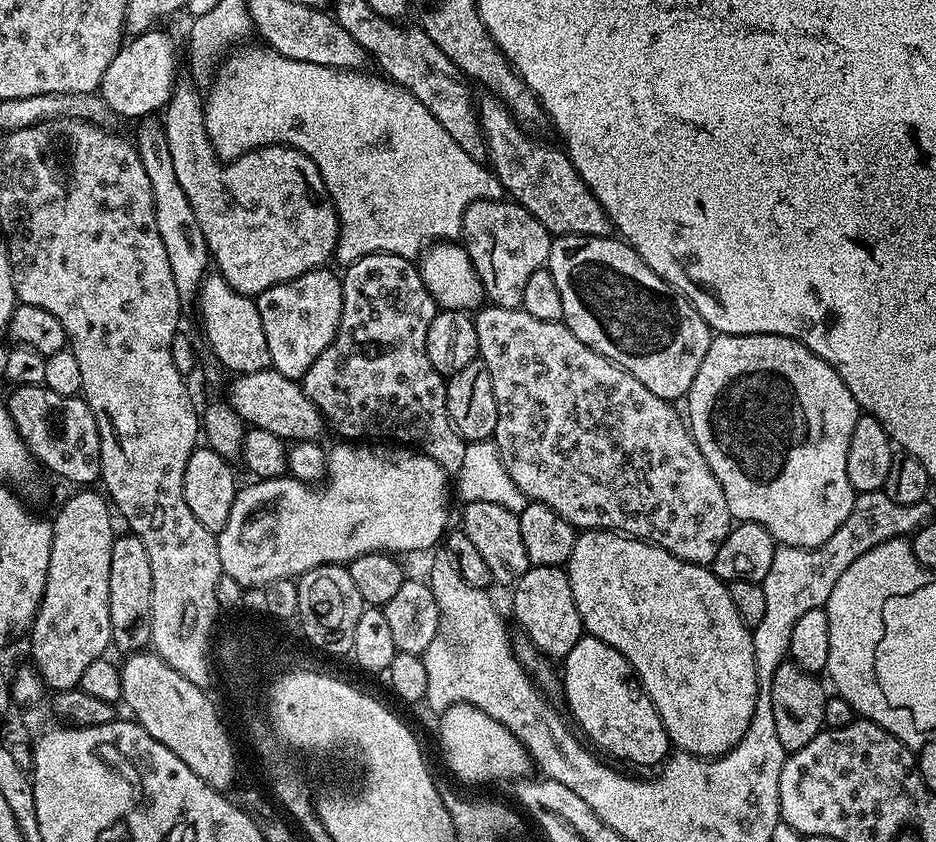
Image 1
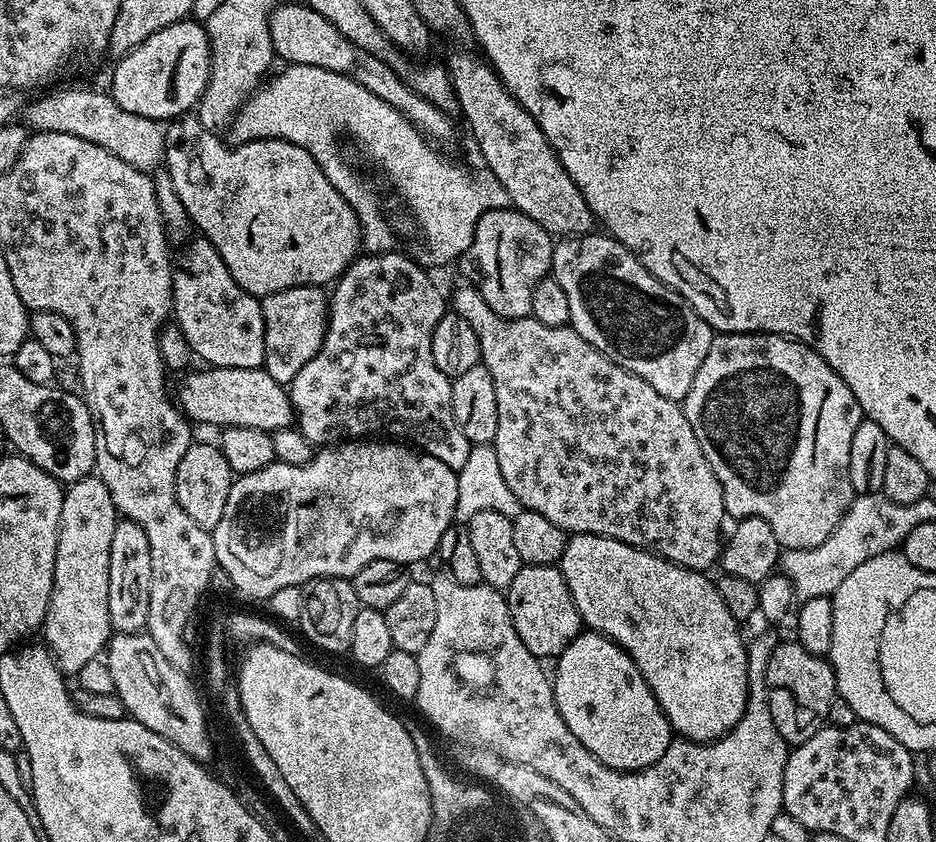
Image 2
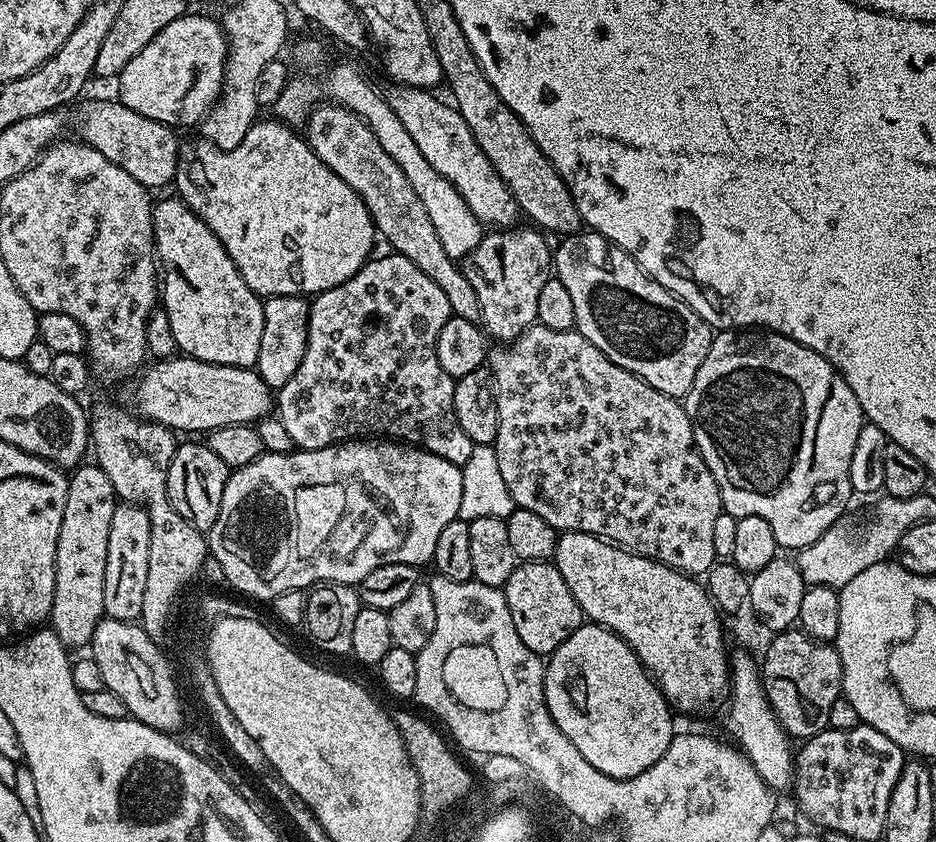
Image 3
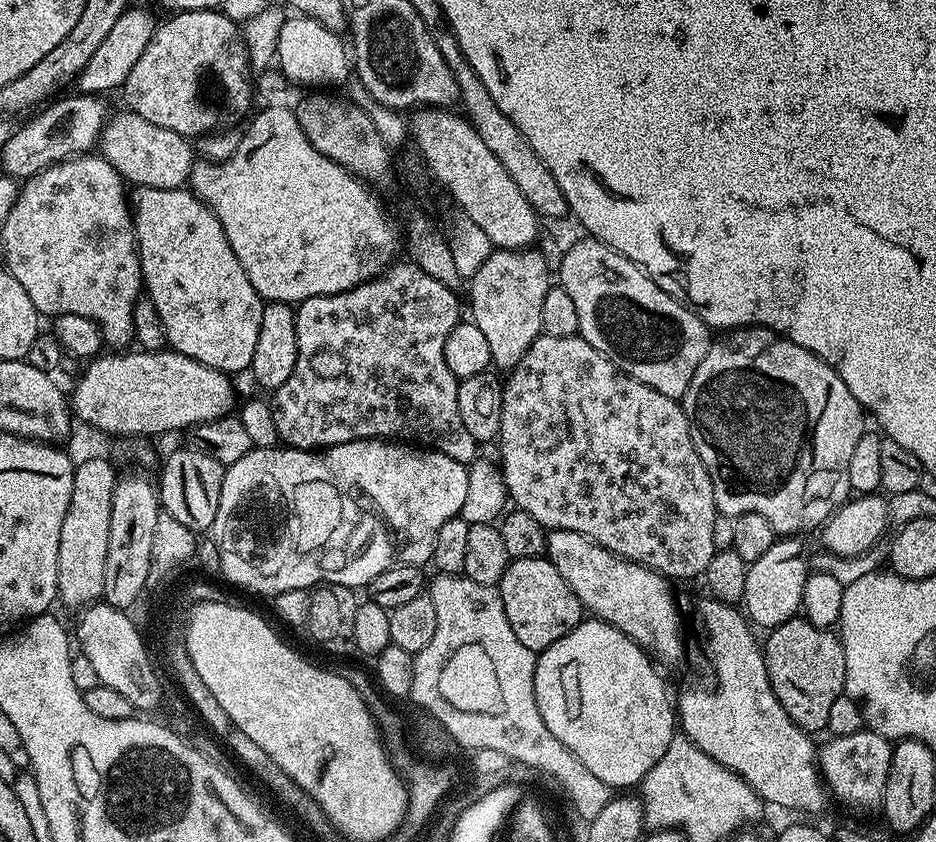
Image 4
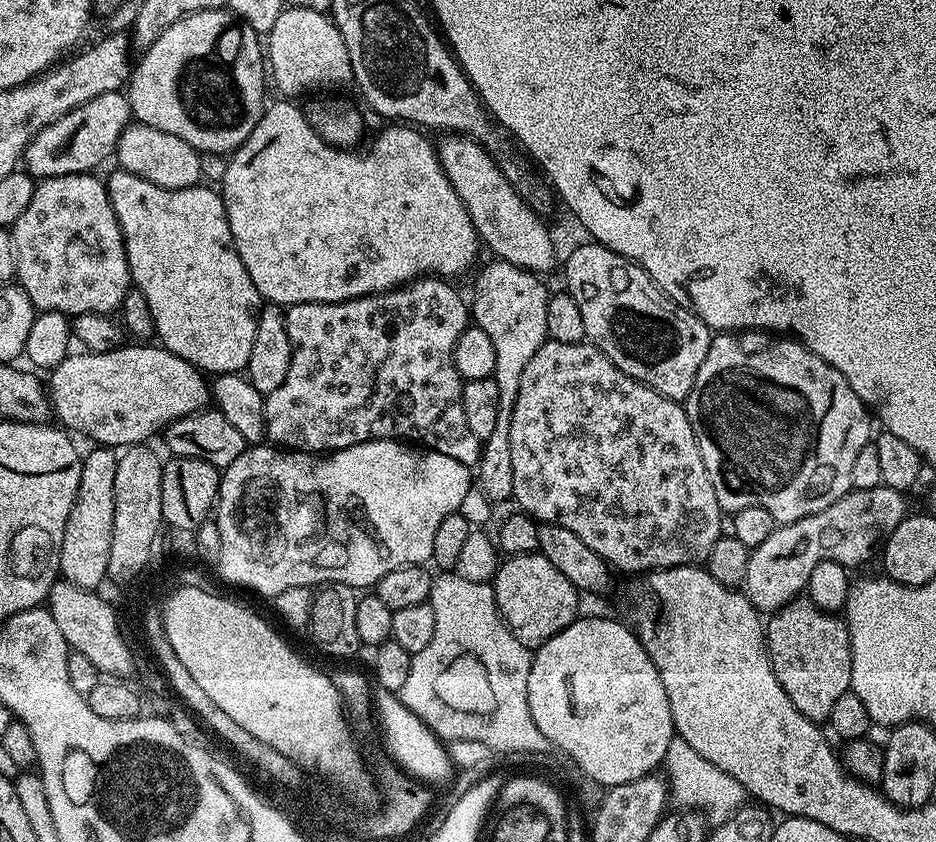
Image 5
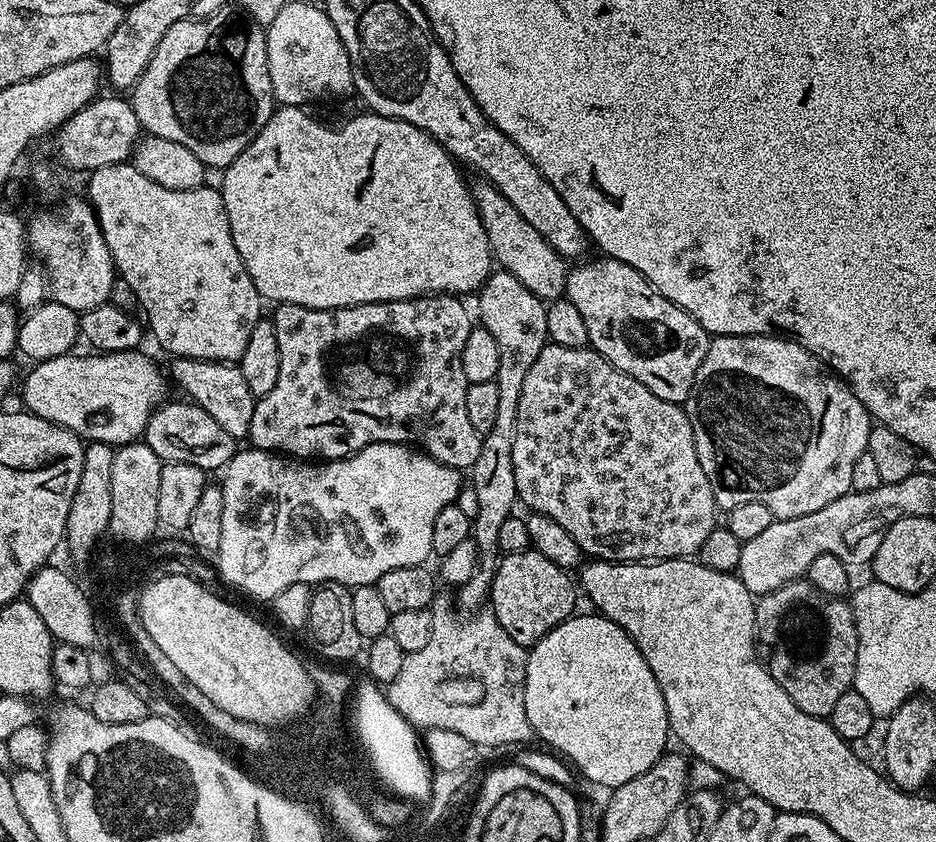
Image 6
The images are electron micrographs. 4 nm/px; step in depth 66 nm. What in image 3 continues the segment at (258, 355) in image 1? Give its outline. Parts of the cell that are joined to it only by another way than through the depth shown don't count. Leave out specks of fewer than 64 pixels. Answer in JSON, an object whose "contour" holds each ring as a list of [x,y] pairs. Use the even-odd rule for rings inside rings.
{"contour":[[[179,198],[157,199],[152,210],[152,223],[156,229],[154,251],[158,261],[158,284],[162,289],[162,309],[170,320],[177,349],[193,360],[255,369],[258,346],[262,346],[264,300],[246,286],[238,266],[234,266],[230,254],[226,254],[226,246],[218,242],[214,230],[210,230],[210,226],[206,226],[206,222],[202,222],[202,218]]]}

